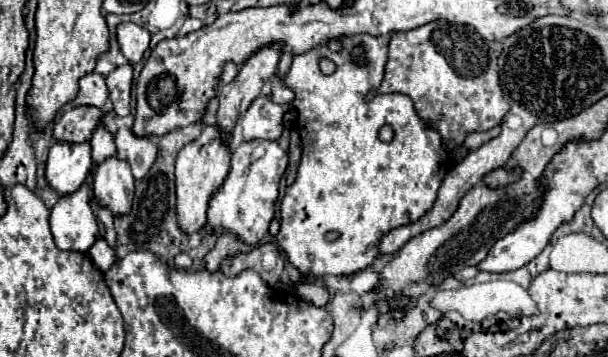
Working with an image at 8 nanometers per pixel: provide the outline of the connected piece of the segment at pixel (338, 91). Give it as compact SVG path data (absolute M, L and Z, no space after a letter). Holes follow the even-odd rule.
M358 34L342 38L342 50L330 52L328 46L308 50L300 56L294 56L292 68L286 76L286 86L294 90L296 98L292 106L298 110L300 122L300 140L302 140L302 160L298 166L298 176L292 186L286 188L286 194L280 204L280 230L276 234L278 246L286 252L288 260L300 272L312 272L312 276L322 278L328 274L346 276L356 274L378 258L378 244L386 232L392 228L412 224L436 200L440 180L450 168L448 154L442 148L440 134L428 128L416 114L414 104L408 96L402 94L376 94L366 102L366 94L378 90L384 78L384 64L388 60L388 36L368 36ZM362 46L364 60L352 58L352 50ZM320 58L330 58L336 64L336 72L324 76L318 68ZM390 124L394 130L392 142L382 142L378 130ZM336 232L336 240L328 240L326 234Z

